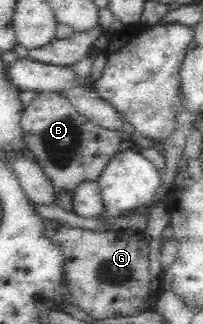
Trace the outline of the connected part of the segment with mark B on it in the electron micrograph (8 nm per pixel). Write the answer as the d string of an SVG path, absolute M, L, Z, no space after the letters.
M39 92L30 103L21 112L20 127L26 146L38 160L54 194L73 192L85 180L97 181L109 160L119 152L119 135L91 123L59 92Z

